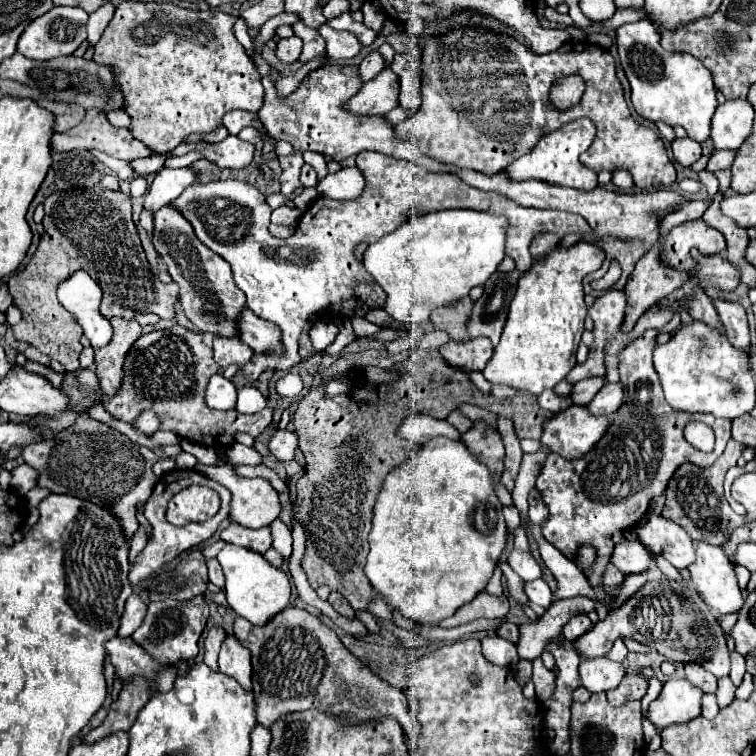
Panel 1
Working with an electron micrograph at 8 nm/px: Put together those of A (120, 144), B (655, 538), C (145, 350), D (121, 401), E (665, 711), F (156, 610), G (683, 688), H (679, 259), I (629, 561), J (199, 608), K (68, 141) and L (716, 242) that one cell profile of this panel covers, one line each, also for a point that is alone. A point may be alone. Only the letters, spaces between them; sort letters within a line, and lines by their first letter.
A K
B
C D
E G
F J
H L
I

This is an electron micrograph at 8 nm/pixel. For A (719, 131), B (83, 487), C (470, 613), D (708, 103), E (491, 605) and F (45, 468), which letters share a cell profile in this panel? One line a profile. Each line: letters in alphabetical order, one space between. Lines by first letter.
A
B F
C E
D

